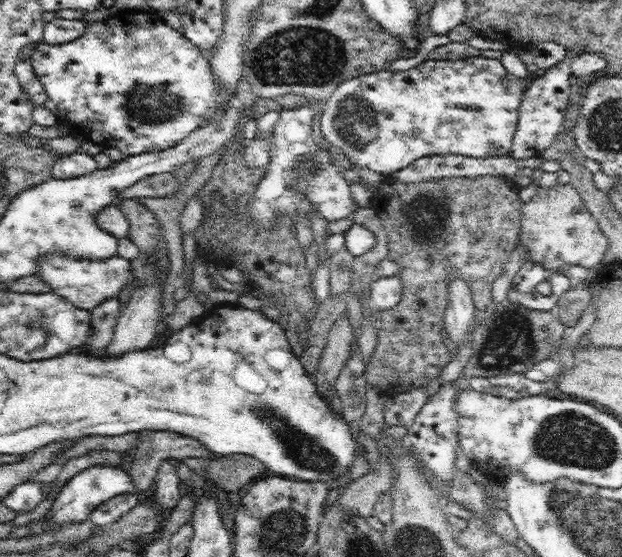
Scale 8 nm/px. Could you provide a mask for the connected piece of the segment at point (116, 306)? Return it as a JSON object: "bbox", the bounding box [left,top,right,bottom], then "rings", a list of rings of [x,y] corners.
{"bbox":[74,298,122,356],"rings":[[[117,298],[107,299],[98,307],[93,308],[89,313],[91,314],[91,333],[89,333],[87,341],[74,352],[83,352],[83,354],[95,356],[99,349],[106,348],[113,339],[115,325],[121,310],[122,308]]]}

